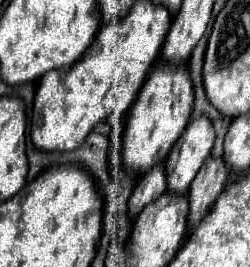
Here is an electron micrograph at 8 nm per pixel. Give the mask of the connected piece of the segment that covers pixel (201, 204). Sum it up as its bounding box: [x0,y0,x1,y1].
[188,157,228,231]

